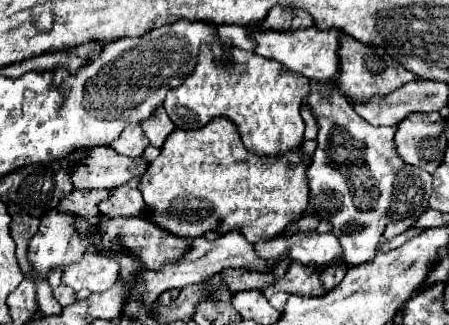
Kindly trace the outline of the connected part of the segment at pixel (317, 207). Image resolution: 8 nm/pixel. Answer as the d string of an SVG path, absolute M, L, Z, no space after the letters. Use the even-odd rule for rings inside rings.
M337 83L329 85L327 97L317 91L309 93L307 107L319 127L317 149L305 171L309 183L307 213L331 223L331 233L339 239L349 267L369 263L377 255L387 223L417 217L417 207L429 199L431 175L407 165L393 147L395 127L373 127L361 119Z

